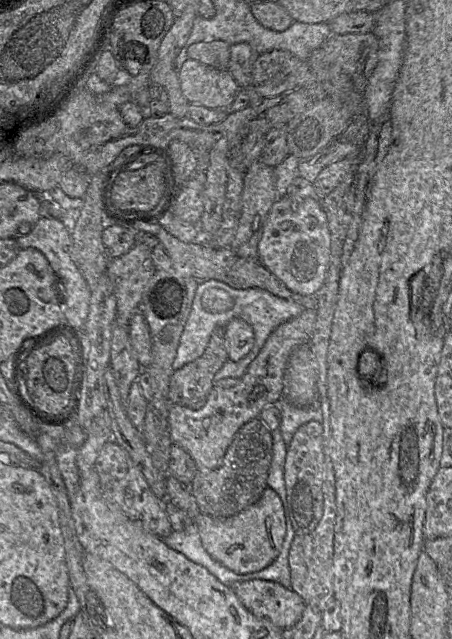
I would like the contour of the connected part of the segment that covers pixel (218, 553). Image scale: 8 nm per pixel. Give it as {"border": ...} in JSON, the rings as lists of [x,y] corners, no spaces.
{"border":[[[270,487],[255,504],[230,518],[213,518],[199,512],[194,521],[205,550],[238,574],[257,572],[269,566],[279,555],[286,535],[283,504],[278,493]]]}

